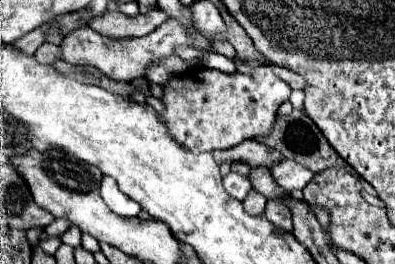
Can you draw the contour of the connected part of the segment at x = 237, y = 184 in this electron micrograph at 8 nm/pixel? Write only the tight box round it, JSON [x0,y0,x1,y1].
[223,171,251,199]

